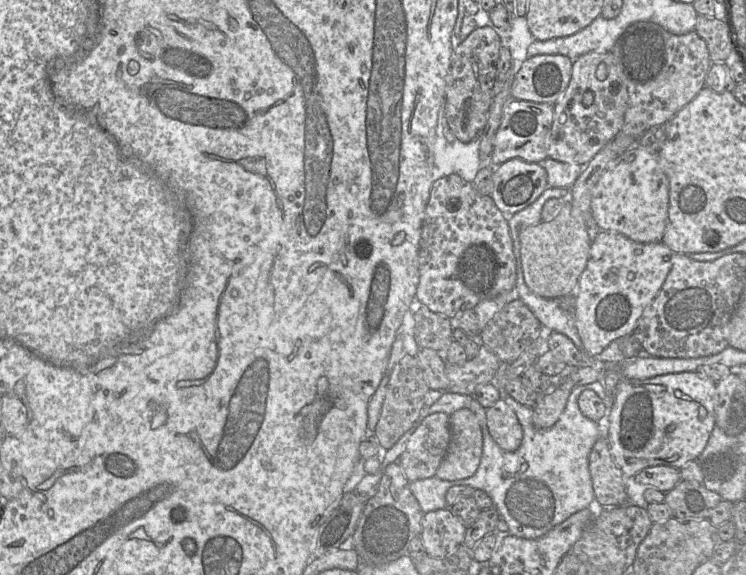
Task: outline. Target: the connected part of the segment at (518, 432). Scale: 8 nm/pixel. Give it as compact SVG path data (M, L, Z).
M500 398L486 409L487 427L493 440L507 452L516 451L523 439L523 429L513 409Z

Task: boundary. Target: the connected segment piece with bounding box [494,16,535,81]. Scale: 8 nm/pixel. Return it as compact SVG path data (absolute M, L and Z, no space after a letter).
M515 16L509 28L494 28L499 35L502 46L509 49L513 58L513 65L510 68L512 81L522 63L529 57L527 55L529 45L535 41L532 36L525 16Z

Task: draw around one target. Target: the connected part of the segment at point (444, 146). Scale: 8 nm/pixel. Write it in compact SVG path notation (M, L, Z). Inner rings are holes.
M436 136L434 143L433 182L450 174L457 174L472 183L480 168L480 137L463 143L448 142L445 136Z

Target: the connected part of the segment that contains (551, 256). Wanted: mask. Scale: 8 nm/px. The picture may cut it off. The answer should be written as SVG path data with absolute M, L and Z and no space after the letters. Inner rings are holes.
M564 202L551 221L541 221L535 226L521 225L519 241L524 282L533 293L546 299L574 294L587 264L591 240L584 221L577 221L572 215L569 202Z

